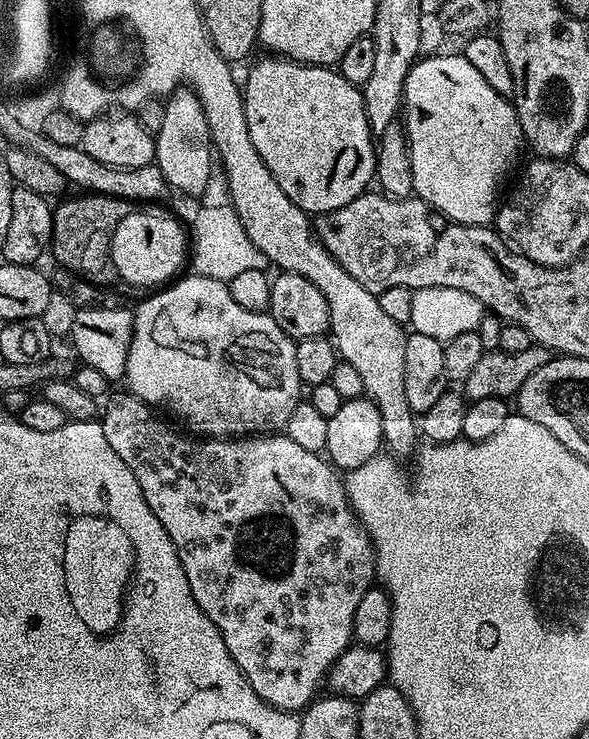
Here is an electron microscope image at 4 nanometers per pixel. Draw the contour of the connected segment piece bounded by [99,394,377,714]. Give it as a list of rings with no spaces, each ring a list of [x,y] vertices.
[[[112,394],[107,397],[106,403],[108,405],[105,408],[103,405],[102,415],[99,417],[102,434],[106,434],[106,442],[110,442],[110,447],[113,448],[114,454],[118,454],[118,458],[122,458],[122,462],[126,462],[126,466],[130,466],[134,478],[138,478],[138,486],[142,486],[142,498],[146,498],[146,506],[150,506],[150,510],[154,510],[154,518],[158,518],[158,522],[162,522],[162,530],[166,530],[170,534],[170,542],[174,542],[174,550],[182,562],[182,570],[186,570],[186,582],[190,582],[190,594],[194,594],[194,602],[198,602],[198,606],[206,614],[206,618],[210,618],[210,622],[214,622],[214,626],[218,626],[218,630],[222,634],[222,642],[226,642],[226,650],[230,650],[230,658],[234,658],[234,662],[240,667],[242,674],[248,679],[250,686],[258,696],[272,708],[279,708],[282,712],[303,713],[304,709],[313,700],[317,699],[318,693],[321,691],[321,689],[319,690],[320,684],[322,688],[332,667],[338,663],[342,653],[347,652],[353,643],[354,610],[358,610],[358,602],[362,602],[362,594],[366,594],[377,579],[376,549],[372,547],[372,539],[368,537],[367,530],[361,524],[360,519],[356,517],[356,511],[353,510],[352,503],[348,500],[341,473],[323,455],[310,450],[302,450],[302,446],[296,445],[287,434],[259,434],[249,435],[247,438],[190,438],[194,440],[187,440],[186,437],[179,436],[162,417],[155,416],[157,413],[153,411],[149,404],[142,402],[137,396],[131,394],[123,395],[115,396],[115,394]]]

